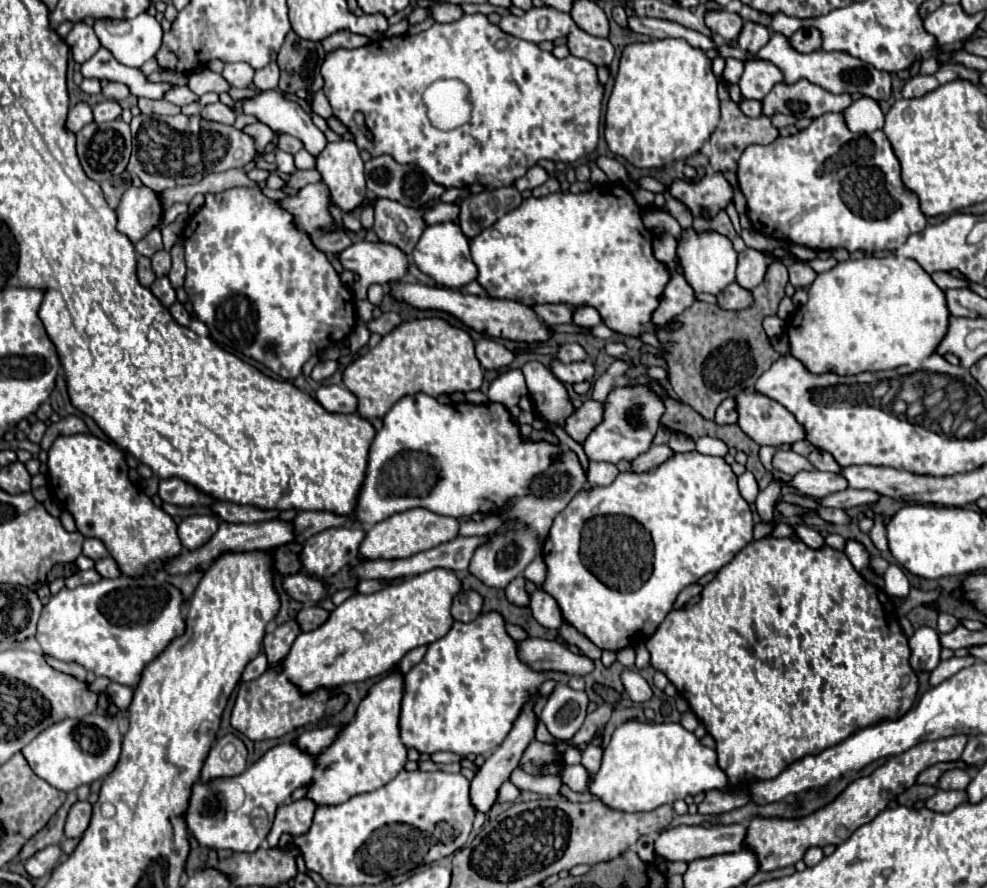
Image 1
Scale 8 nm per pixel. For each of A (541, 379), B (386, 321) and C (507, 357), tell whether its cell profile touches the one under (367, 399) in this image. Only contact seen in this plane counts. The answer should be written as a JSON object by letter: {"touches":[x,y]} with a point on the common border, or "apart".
{"A":"apart","B":{"touches":[393,328]},"C":{"touches":[477,357]}}

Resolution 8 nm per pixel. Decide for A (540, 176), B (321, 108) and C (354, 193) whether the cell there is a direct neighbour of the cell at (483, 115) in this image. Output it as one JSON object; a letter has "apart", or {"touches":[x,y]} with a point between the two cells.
{"A":{"touches":[525,173]},"B":{"touches":[328,102]},"C":{"touches":[356,142]}}

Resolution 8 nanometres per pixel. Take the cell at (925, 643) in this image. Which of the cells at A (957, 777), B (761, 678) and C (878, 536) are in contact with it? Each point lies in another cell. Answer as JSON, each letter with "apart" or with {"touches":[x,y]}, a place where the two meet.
{"A":"apart","B":{"touches":[909,657]},"C":"apart"}

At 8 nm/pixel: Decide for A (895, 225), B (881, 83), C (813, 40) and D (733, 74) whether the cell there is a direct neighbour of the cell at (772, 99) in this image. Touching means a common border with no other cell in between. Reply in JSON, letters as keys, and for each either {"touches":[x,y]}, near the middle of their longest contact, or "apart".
{"A":{"touches":[827,112]},"B":{"touches":[816,84]},"C":"apart","D":"apart"}

